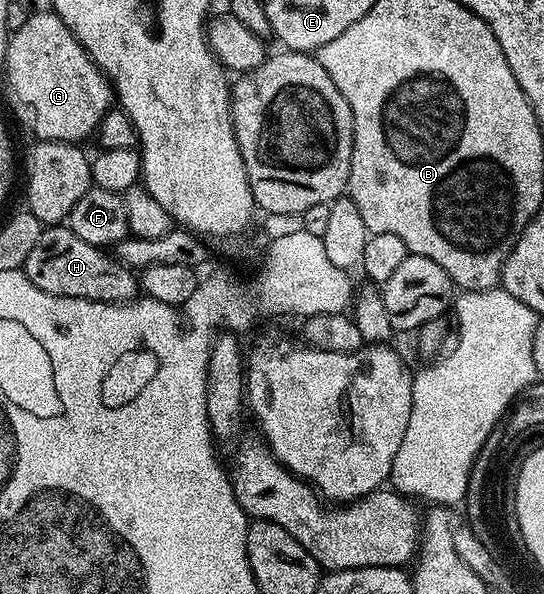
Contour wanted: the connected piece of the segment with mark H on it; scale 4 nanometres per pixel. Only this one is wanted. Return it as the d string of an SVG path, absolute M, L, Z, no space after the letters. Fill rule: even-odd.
M50 225L43 230L40 241L36 241L32 253L28 253L24 270L28 281L32 281L36 289L44 289L44 293L60 297L129 303L140 291L139 276L131 268L103 248L80 241L80 237L76 237L76 233L72 233L66 225Z

